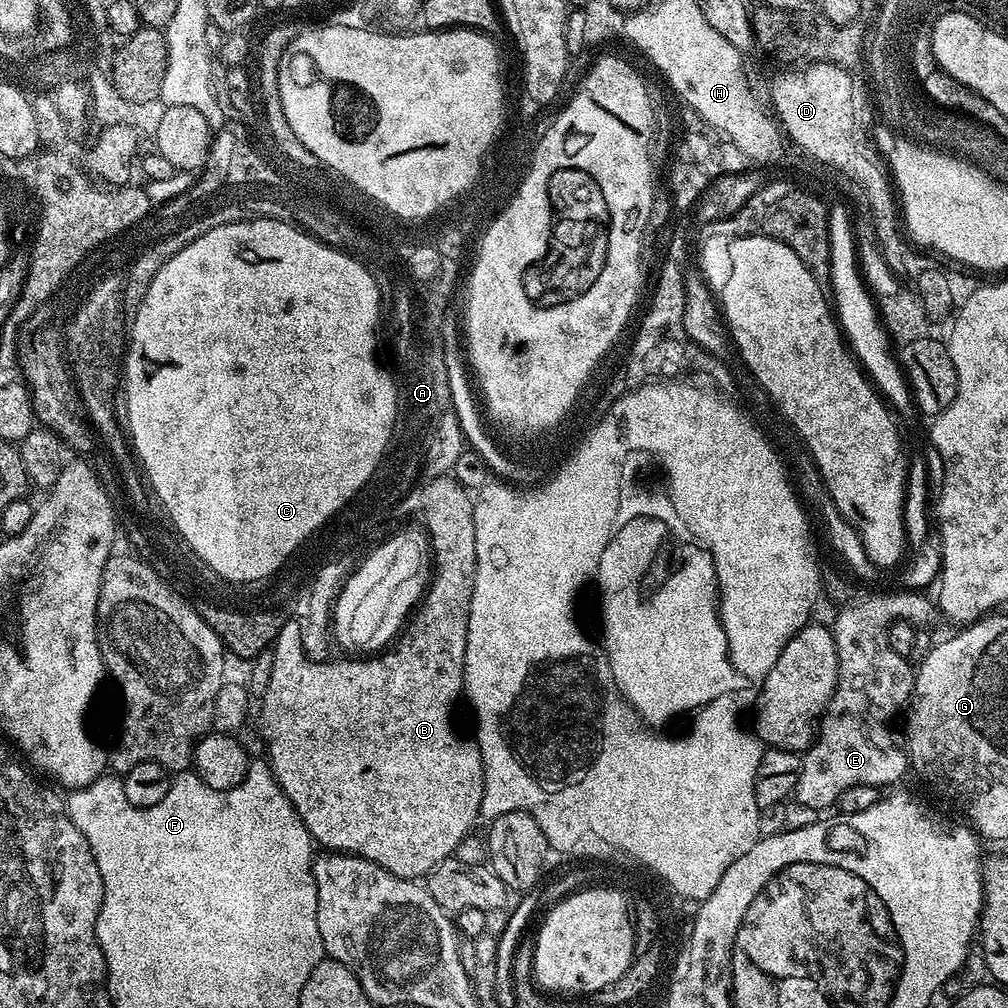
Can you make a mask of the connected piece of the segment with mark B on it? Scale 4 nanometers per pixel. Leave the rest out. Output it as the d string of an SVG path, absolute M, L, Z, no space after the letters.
M451 474L434 477L426 484L428 485L425 486L424 493L420 496L420 508L424 511L425 526L423 527L430 541L430 556L434 561L434 567L430 572L430 583L403 635L395 641L394 646L371 658L313 660L303 648L301 621L290 618L276 635L276 642L270 649L274 654L274 670L270 670L270 682L266 686L266 694L259 701L260 716L264 719L262 736L266 741L266 752L268 748L266 756L271 763L272 774L278 786L286 794L286 798L296 808L300 821L308 827L308 835L313 841L321 849L329 852L344 852L347 856L361 856L382 866L390 874L400 876L404 880L414 881L427 877L428 873L433 872L443 860L449 859L457 846L464 842L475 829L472 827L475 826L476 820L481 819L480 807L484 793L484 763L480 757L480 748L469 733L467 736L466 733L460 732L459 726L456 725L456 716L452 713L456 708L456 699L461 699L464 690L468 619L476 577L476 543L474 542L474 510L472 509L474 496L473 493L467 492Z

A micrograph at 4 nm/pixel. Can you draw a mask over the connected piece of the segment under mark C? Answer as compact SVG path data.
M239 220L236 224L227 224L218 226L206 234L202 234L196 240L190 241L186 247L178 254L174 254L154 274L154 278L144 290L144 296L137 303L137 314L133 318L130 329L130 335L127 339L126 355L124 357L124 374L122 388L128 392L128 412L126 419L128 422L128 435L132 441L132 447L143 471L146 473L147 483L153 492L156 493L157 500L160 501L161 508L168 513L168 519L171 521L173 529L179 533L186 543L188 543L222 578L230 580L236 576L237 580L247 576L265 576L270 569L276 567L279 560L284 560L288 554L290 557L295 555L297 543L303 536L307 536L308 531L316 528L316 523L324 520L324 517L332 512L334 506L344 504L348 496L356 493L356 488L362 487L364 476L372 472L374 458L380 456L382 441L388 437L388 376L380 376L380 367L376 360L372 360L372 280L364 282L362 272L354 270L354 264L340 264L340 252L338 248L328 247L321 243L314 236L295 228L292 225L284 224L278 220Z

